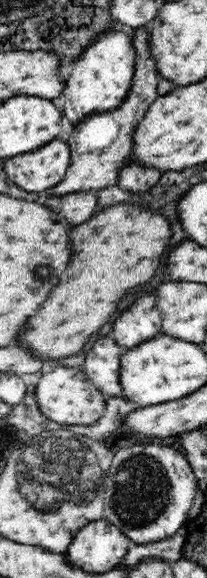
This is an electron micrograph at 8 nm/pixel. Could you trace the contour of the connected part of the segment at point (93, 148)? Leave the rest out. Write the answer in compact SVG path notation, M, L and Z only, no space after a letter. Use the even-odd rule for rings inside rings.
M149 27L138 28L132 36L138 58L136 58L135 72L126 100L123 100L118 108L92 114L74 125L73 134L67 141L72 150L71 166L60 182L48 189L48 196L58 196L58 194L64 196L64 194L80 191L96 192L97 189L116 184L119 172L134 148L134 130L145 116L148 106L159 97L156 88L160 75L156 70L156 62L150 56L149 30Z

